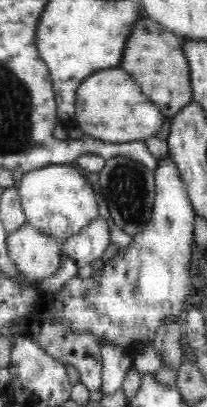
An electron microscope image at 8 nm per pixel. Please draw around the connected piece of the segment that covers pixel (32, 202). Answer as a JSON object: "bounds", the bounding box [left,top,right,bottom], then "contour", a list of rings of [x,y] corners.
{"bounds":[17,163,99,241],"contour":[[[69,163],[48,164],[24,173],[17,189],[27,224],[30,224],[44,235],[59,241],[65,241],[67,238],[79,234],[99,216],[96,194],[92,186],[86,181],[86,174],[83,170],[75,169]]]}

